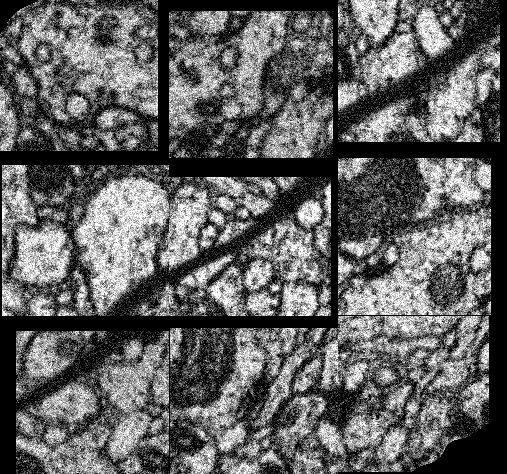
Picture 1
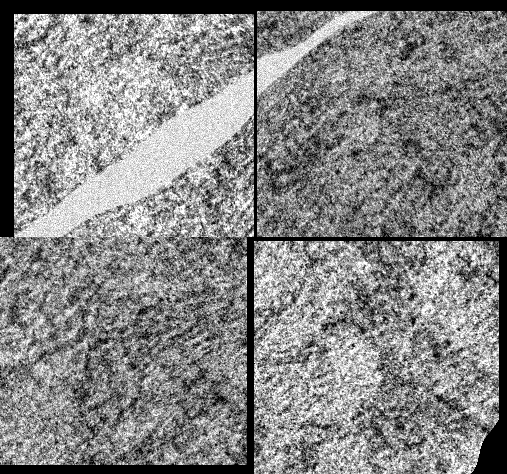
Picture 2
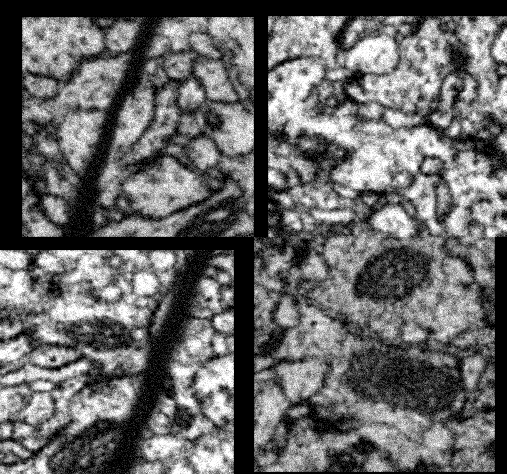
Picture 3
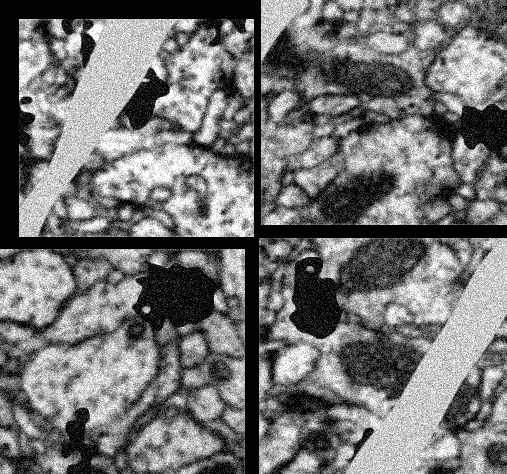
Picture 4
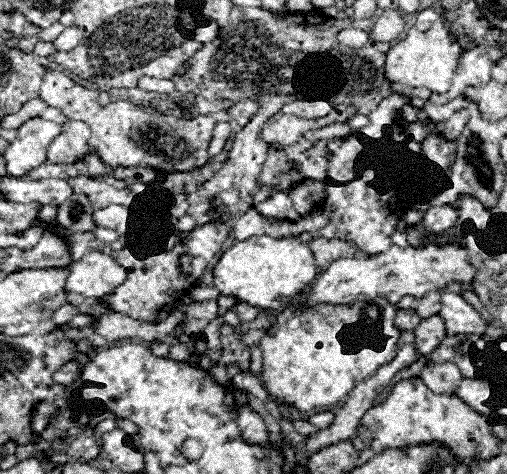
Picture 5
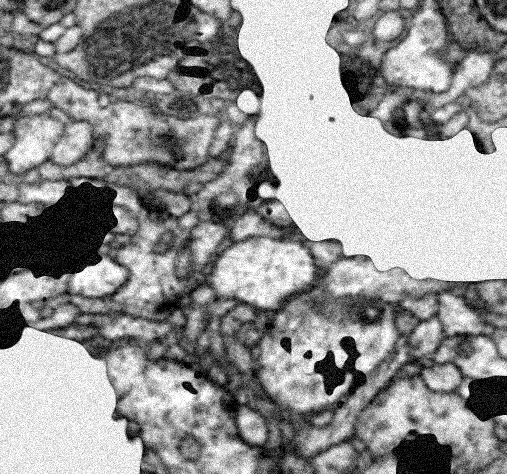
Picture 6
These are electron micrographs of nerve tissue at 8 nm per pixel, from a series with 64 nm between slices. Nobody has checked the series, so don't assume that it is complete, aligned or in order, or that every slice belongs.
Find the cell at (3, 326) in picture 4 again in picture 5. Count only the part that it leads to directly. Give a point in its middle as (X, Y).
(247, 313)

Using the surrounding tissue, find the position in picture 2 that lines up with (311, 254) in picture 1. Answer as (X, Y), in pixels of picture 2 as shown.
(237, 198)

